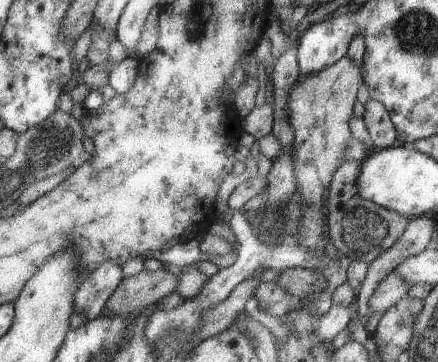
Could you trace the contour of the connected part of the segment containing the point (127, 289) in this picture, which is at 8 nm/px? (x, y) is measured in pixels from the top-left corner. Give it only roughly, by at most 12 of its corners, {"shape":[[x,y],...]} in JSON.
{"shape":[[165,268],[121,279],[106,315],[126,315],[175,292],[178,277]]}

